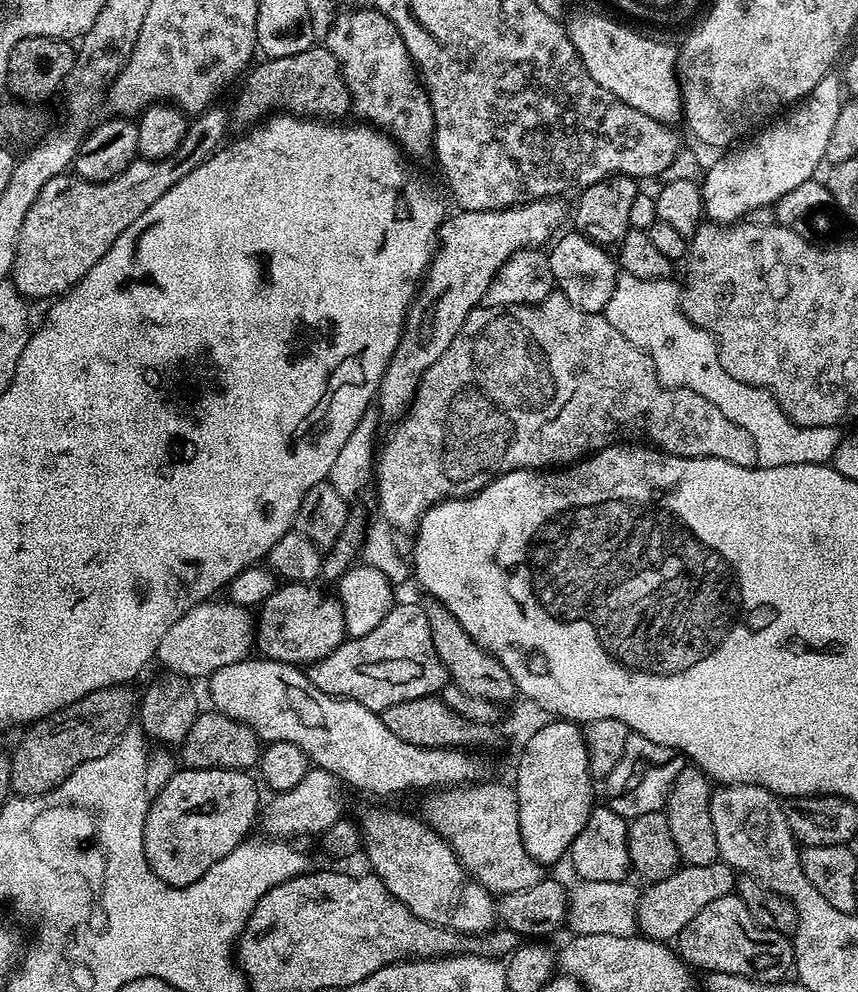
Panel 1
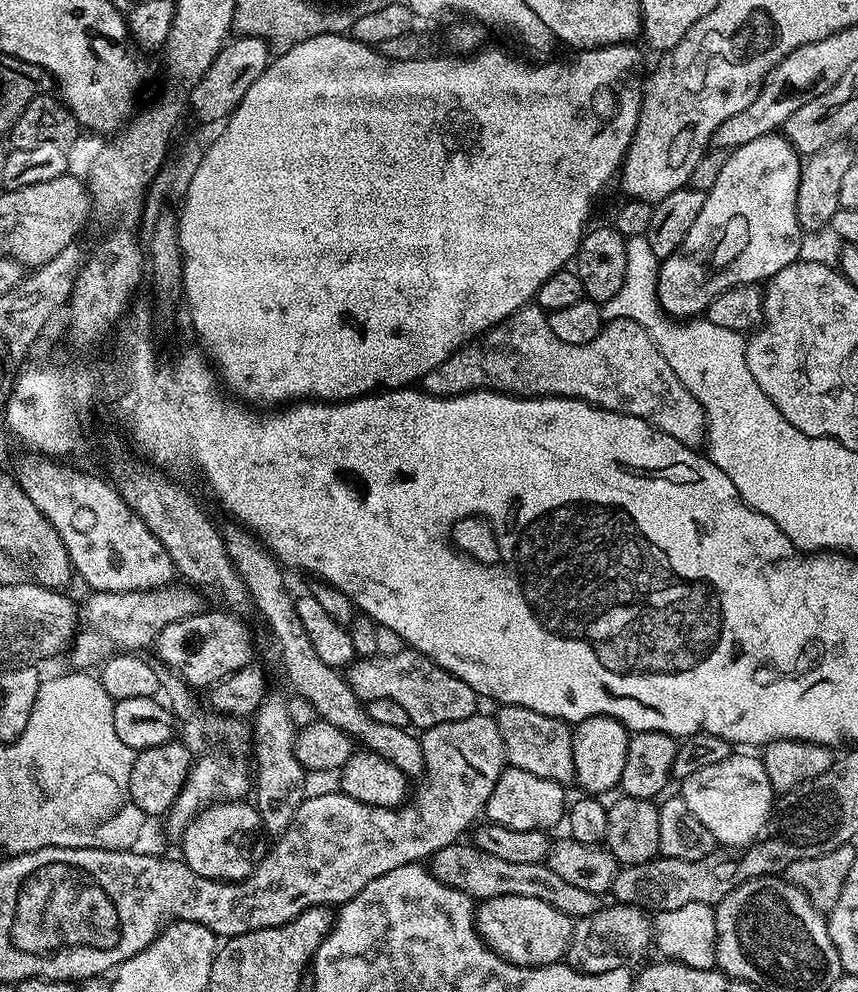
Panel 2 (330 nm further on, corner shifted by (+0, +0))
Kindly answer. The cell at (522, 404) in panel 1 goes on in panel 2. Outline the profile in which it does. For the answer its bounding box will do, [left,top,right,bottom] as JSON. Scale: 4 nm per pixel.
[422,306,708,449]

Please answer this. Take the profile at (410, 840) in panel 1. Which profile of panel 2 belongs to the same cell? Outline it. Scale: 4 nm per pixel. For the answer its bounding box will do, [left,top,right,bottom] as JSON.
[474,894,574,968]

